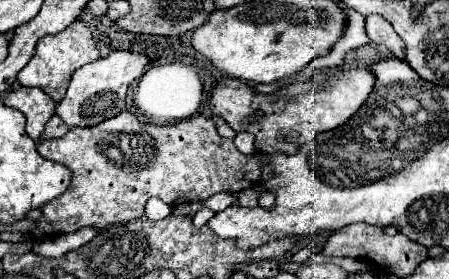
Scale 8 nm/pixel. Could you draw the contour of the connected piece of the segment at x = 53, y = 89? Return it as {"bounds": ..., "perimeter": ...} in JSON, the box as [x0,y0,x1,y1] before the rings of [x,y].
{"bounds":[18,22,100,102],"perimeter":[[[74,22],[72,26],[68,26],[64,32],[60,32],[58,36],[44,36],[38,46],[36,46],[36,54],[32,56],[32,60],[18,72],[18,82],[22,86],[30,84],[30,86],[38,86],[42,88],[54,102],[60,102],[66,94],[70,76],[82,68],[88,62],[94,62],[100,58],[100,52],[92,40],[92,32],[82,24],[82,22]]]}

